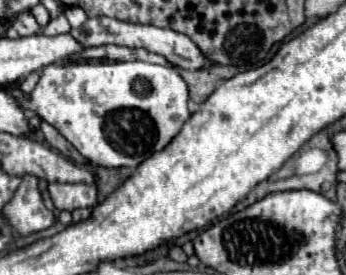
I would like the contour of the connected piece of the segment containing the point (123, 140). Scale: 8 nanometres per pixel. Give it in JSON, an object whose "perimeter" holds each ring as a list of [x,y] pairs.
{"perimeter":[[[95,61],[59,65],[51,63],[41,69],[37,87],[23,101],[25,109],[35,111],[53,125],[89,163],[103,167],[129,167],[137,169],[147,157],[161,151],[189,119],[187,85],[175,67],[153,65],[145,61]]]}

